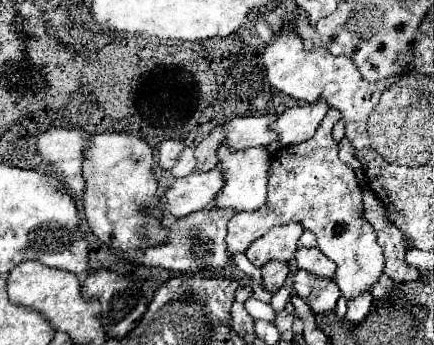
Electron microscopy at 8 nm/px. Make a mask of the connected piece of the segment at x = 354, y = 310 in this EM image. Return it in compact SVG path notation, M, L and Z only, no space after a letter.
M370 293L360 295L360 297L356 297L356 299L348 299L348 313L346 313L346 319L352 321L352 323L362 321L362 319L368 315L370 305L372 305L372 295L370 295Z

